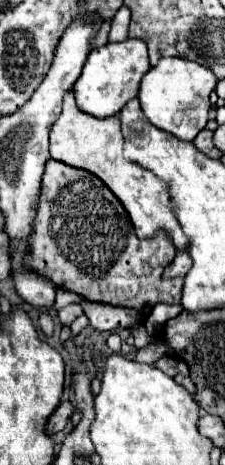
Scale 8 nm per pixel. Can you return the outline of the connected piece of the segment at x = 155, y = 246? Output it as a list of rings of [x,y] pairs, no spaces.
[[[55,159],[47,163],[37,219],[29,237],[29,251],[25,257],[25,263],[31,271],[51,279],[57,287],[73,291],[89,301],[131,307],[141,313],[145,305],[181,301],[183,279],[161,279],[161,271],[175,259],[175,253],[177,251],[165,233],[153,239],[137,239],[127,211],[123,209],[119,199],[109,191],[109,187],[93,173],[69,167]]]

